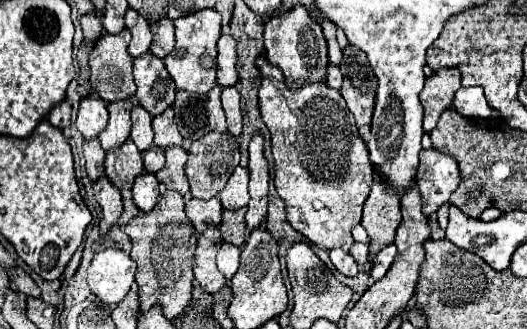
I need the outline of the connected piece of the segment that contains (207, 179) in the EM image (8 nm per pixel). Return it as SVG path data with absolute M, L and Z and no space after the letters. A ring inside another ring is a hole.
M216 131L204 135L202 139L198 139L198 141L194 141L190 145L188 161L186 161L184 169L186 169L186 177L190 181L190 191L192 191L192 195L196 199L212 199L214 195L218 195L224 189L230 173L240 163L240 149L238 147L240 145L238 145L234 135L230 135L230 133L216 133Z

